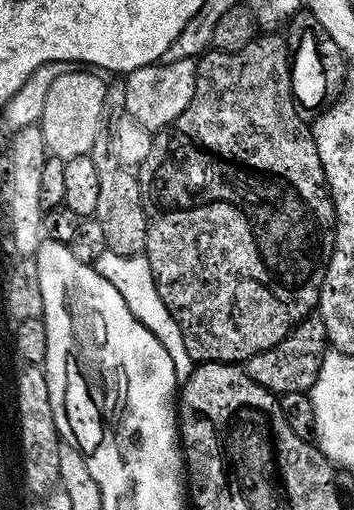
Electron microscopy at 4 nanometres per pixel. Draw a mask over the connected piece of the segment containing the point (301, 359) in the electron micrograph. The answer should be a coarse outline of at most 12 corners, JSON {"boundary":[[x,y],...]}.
{"boundary":[[313,315],[246,362],[271,393],[308,395],[329,351]]}

